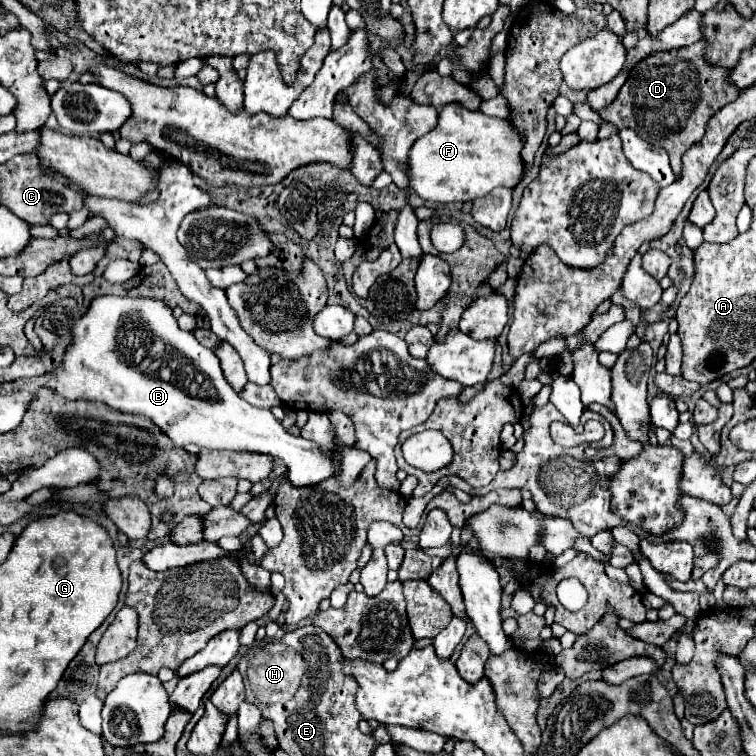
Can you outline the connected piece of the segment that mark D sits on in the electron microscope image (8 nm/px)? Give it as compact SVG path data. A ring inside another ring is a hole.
M659 52L641 60L621 86L615 102L601 110L605 122L617 128L633 128L647 142L663 146L669 152L675 176L681 176L683 152L705 136L709 118L739 96L737 86L729 80L731 68L717 68L701 54L703 52Z

